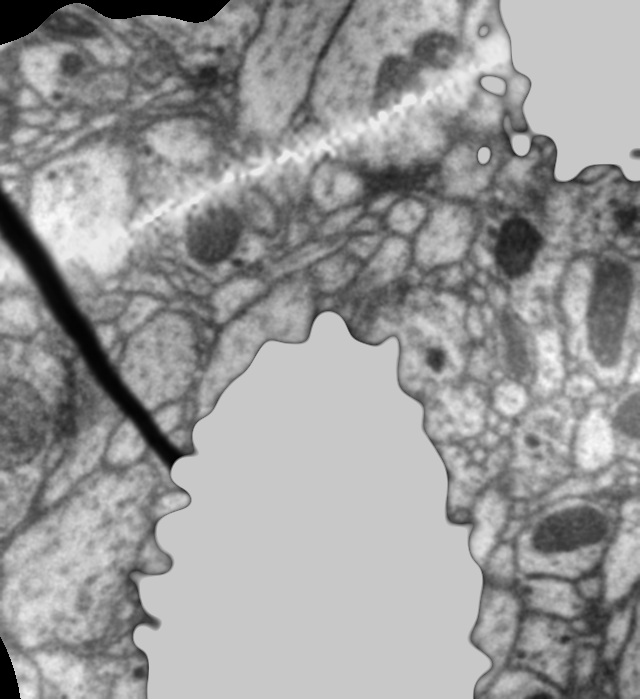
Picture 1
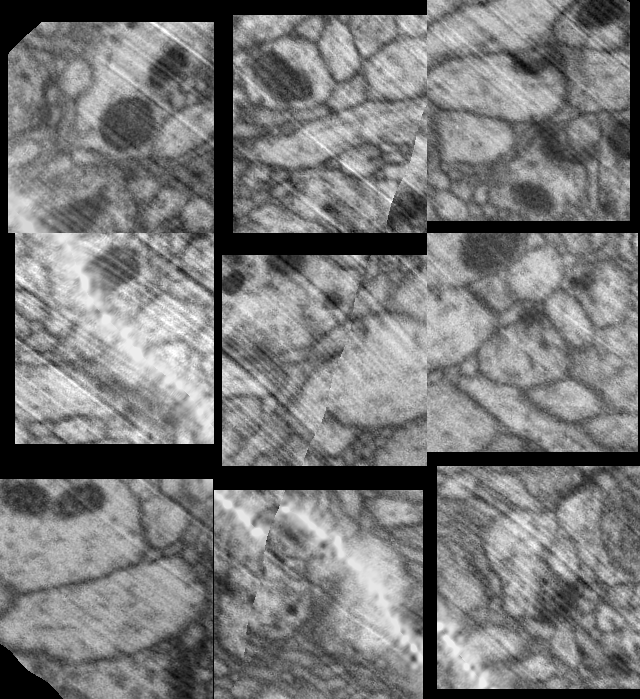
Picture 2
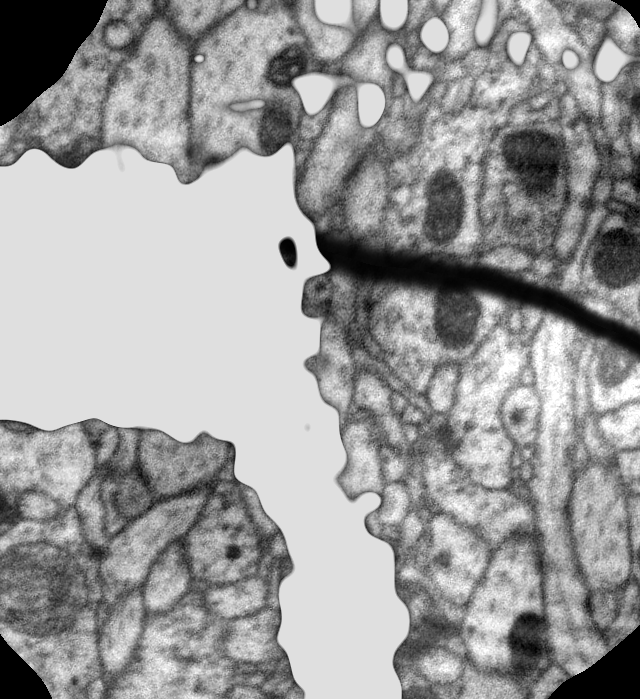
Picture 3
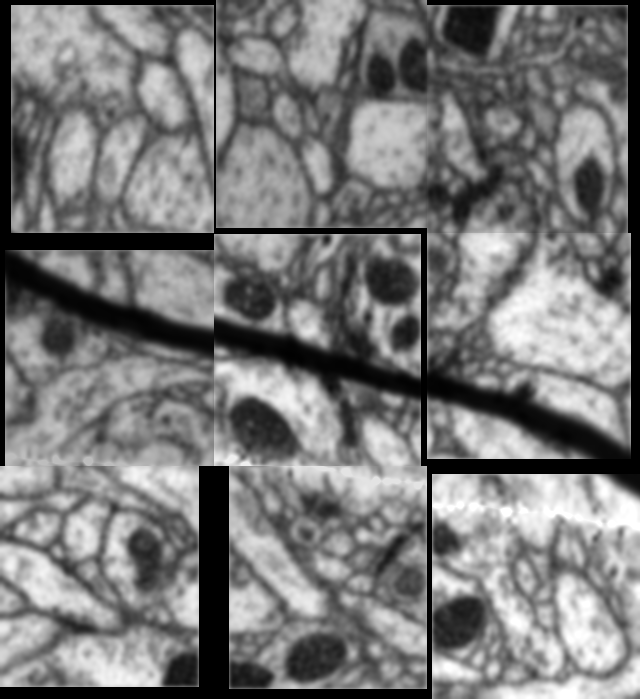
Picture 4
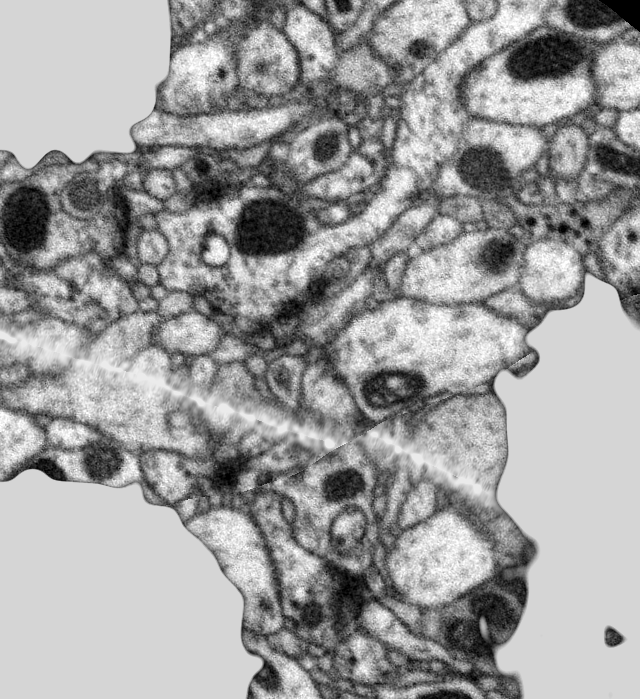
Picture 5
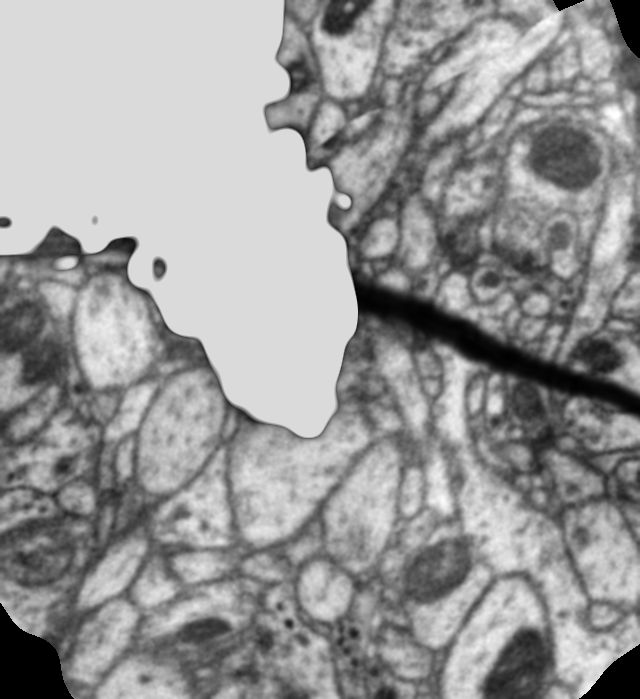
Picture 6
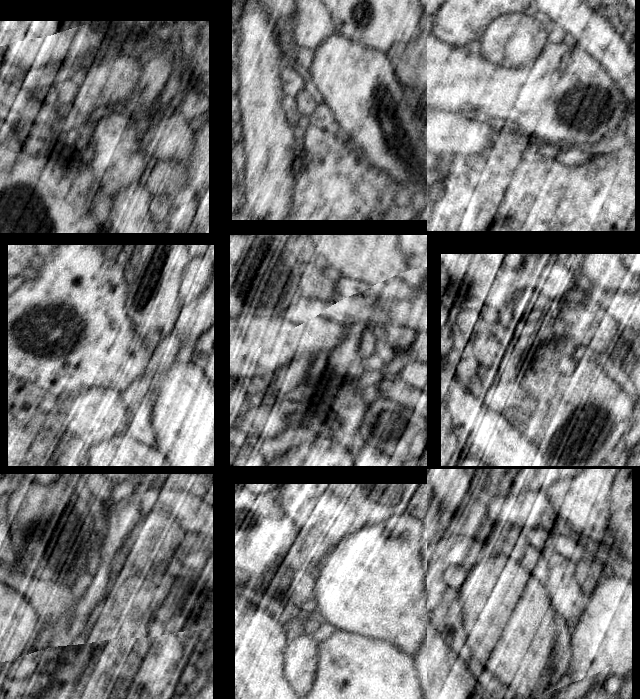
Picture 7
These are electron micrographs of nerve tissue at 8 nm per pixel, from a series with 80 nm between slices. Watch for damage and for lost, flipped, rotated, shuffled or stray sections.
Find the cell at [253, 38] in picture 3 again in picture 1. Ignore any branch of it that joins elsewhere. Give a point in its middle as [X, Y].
[398, 35]

